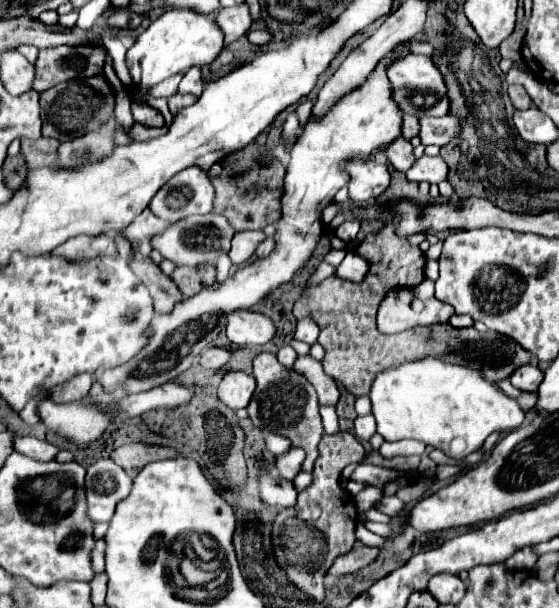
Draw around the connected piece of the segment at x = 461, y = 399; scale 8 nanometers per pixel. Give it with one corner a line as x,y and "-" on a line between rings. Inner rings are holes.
425,357
419,361
403,363
397,369
387,369
377,375
369,395
373,403
373,415
377,419
377,433
385,441
399,441
399,439
417,439
425,445
433,445
441,449
445,455
461,459
469,453
481,449
483,441
491,433
505,433
509,429
517,429
523,423
523,409
511,397
507,397
495,383
487,381
483,373
473,367
465,365
451,365
443,363
437,357

